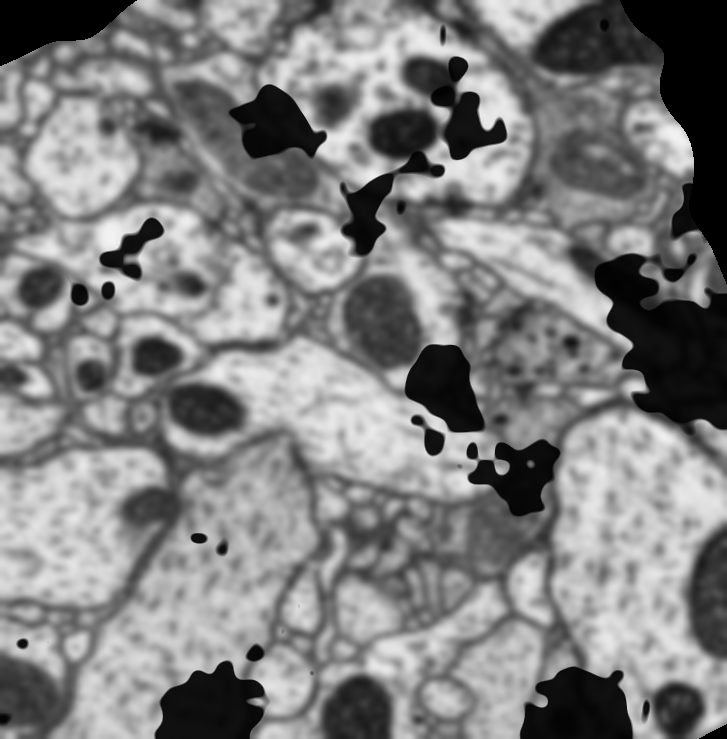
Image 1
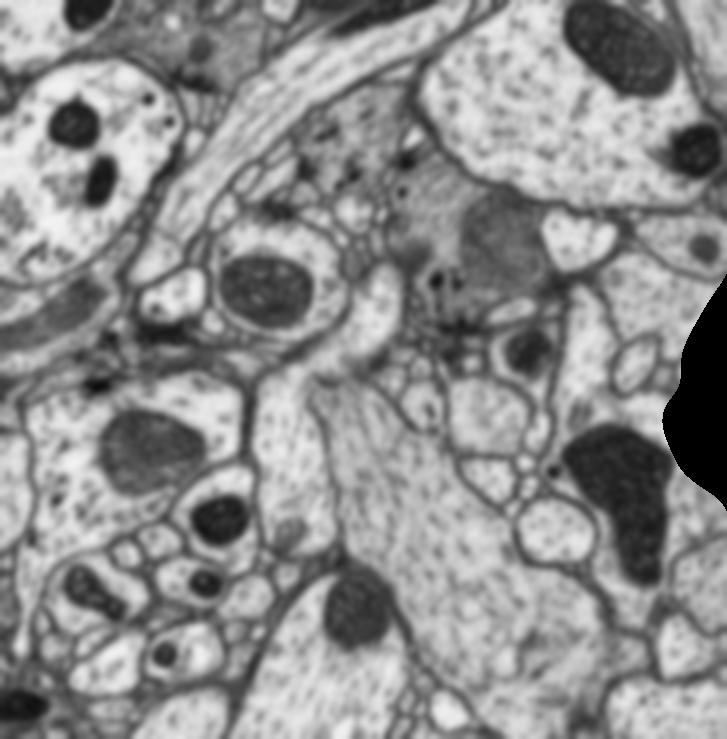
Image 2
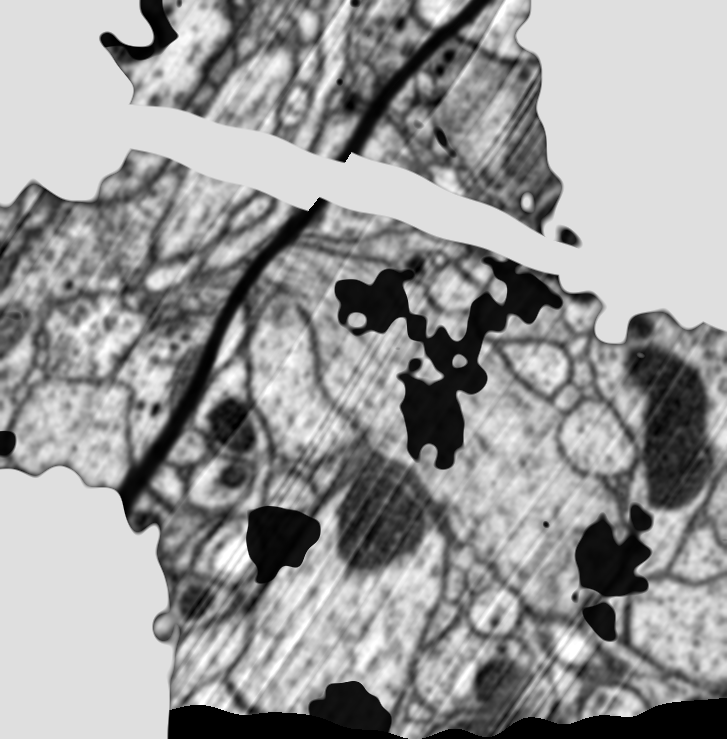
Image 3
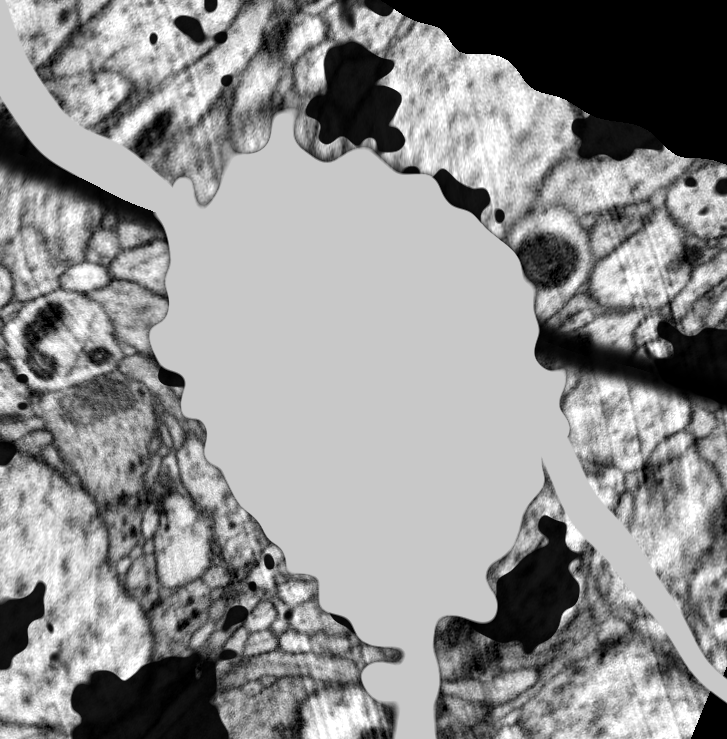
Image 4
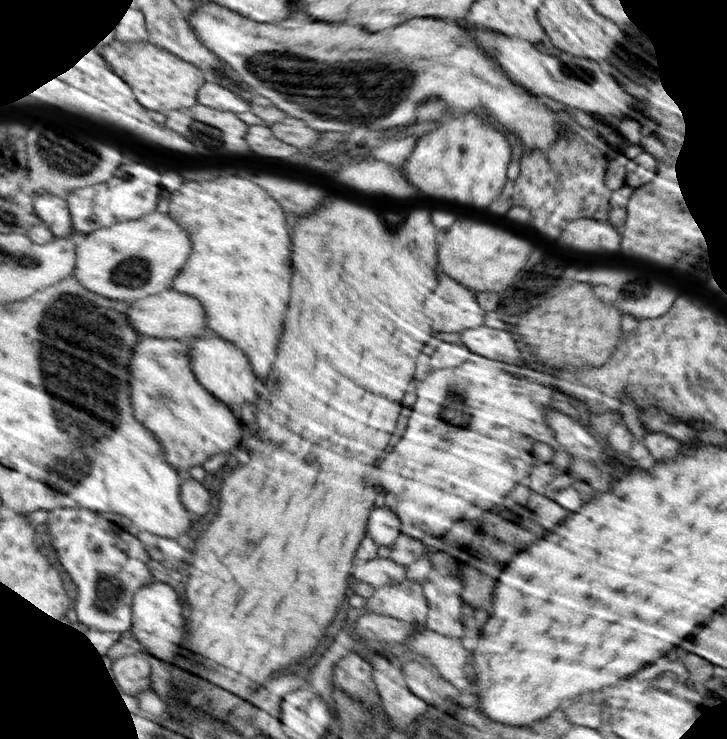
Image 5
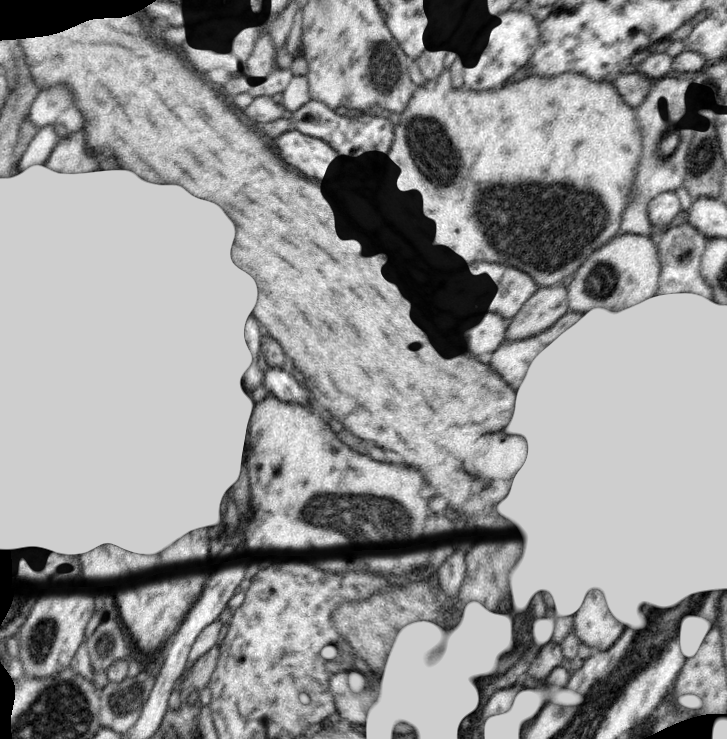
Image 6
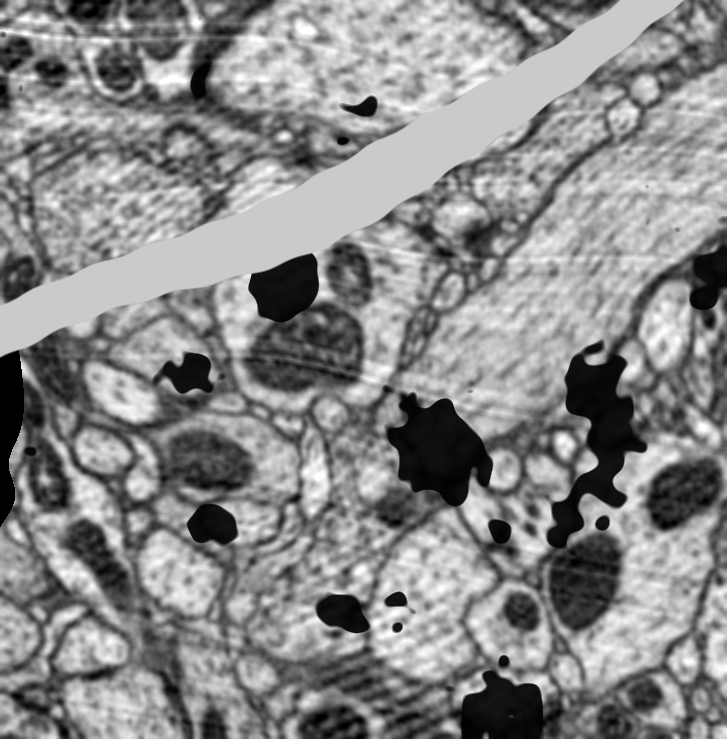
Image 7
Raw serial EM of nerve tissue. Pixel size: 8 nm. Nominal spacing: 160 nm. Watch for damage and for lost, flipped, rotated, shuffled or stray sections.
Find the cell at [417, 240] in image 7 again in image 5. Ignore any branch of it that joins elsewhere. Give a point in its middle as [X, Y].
[469, 417]

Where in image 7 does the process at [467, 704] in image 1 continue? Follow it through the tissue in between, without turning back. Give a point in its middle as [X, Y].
[102, 453]

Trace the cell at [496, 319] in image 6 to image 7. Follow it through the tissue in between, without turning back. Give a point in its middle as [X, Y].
[501, 471]

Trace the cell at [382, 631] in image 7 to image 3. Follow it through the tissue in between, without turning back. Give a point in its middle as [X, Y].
[303, 425]

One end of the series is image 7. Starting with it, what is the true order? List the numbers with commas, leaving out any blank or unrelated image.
7, 6, 5, 4, 3, 2, 1

